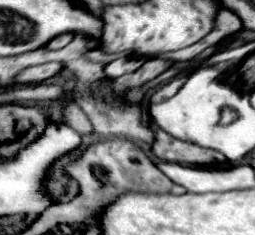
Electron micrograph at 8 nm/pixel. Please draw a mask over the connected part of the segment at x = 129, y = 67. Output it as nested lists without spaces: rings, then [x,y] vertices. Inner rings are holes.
[[[116,58],[104,66],[104,72],[109,79],[115,79],[116,76],[136,72],[144,64],[144,58]]]

